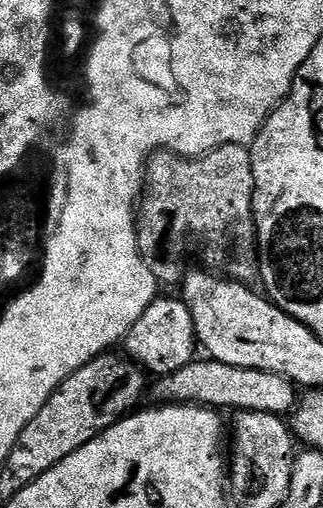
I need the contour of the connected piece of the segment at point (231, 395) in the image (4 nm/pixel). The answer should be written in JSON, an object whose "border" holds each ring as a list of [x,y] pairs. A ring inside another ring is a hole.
{"border":[[[196,359],[192,363],[188,363],[188,367],[180,367],[180,371],[176,371],[172,375],[157,378],[152,385],[155,402],[173,403],[175,405],[201,405],[213,407],[219,411],[234,409],[233,411],[264,411],[265,413],[286,415],[293,410],[300,400],[299,390],[294,382],[289,381],[287,377],[281,377],[272,371],[260,371],[252,367],[232,367],[228,363],[220,363],[213,359],[205,360]]]}

